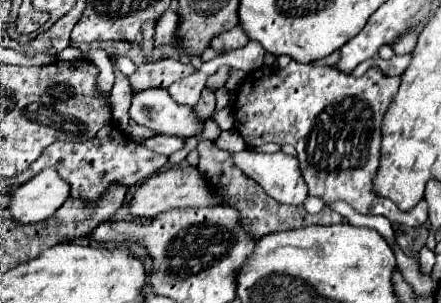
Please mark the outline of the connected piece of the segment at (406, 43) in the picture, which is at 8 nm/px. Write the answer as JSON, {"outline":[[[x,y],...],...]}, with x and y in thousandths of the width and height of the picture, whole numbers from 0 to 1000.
{"outline":[[[927,102],[912,116],[891,149],[898,182],[918,182],[932,175],[946,142],[948,112],[941,102]]]}

